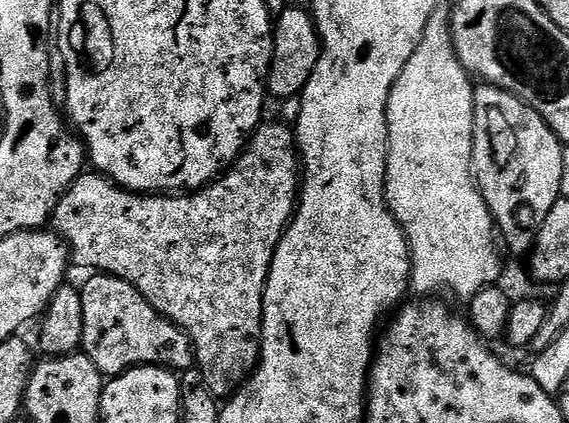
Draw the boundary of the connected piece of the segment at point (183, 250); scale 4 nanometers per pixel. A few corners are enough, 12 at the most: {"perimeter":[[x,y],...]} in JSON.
{"perimeter":[[263,124],[193,192],[86,172],[56,204],[73,265],[130,282],[219,400],[254,373],[300,197]]}

